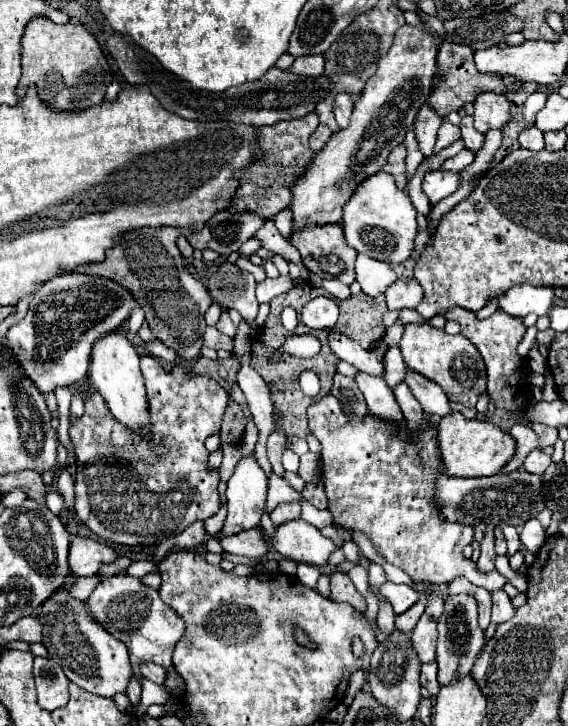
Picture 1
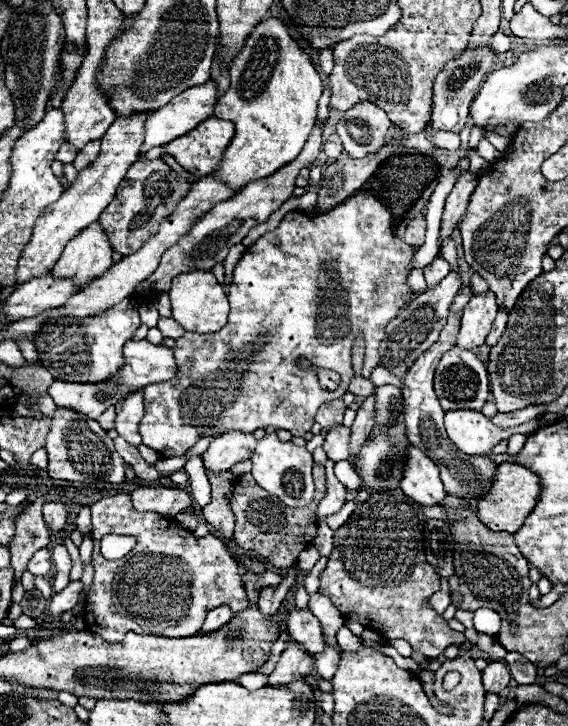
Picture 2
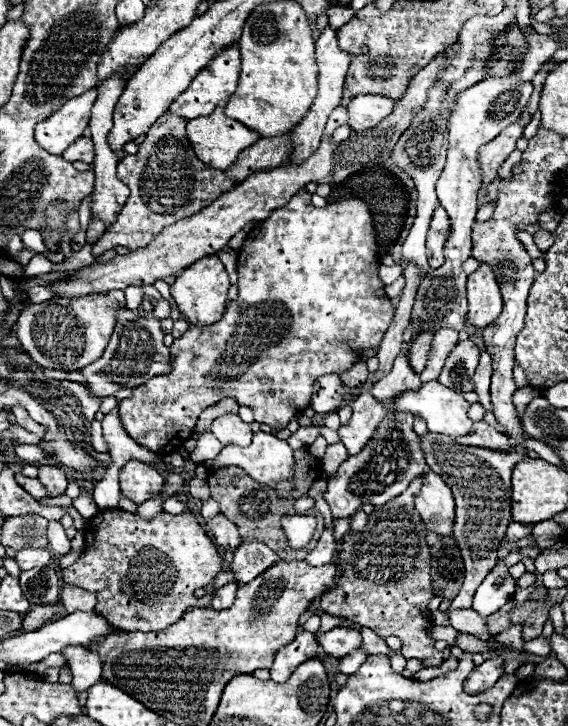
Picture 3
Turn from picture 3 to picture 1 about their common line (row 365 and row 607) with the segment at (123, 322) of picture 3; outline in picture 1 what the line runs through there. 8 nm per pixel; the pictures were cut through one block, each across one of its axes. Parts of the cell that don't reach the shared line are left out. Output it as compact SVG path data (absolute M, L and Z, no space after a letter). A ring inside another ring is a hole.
M130 574L110 576L94 588L94 592L90 594L90 598L86 602L88 602L94 618L106 630L110 630L110 634L118 636L126 644L130 662L132 662L133 676L138 678L140 685L142 685L143 679L140 674L142 662L150 660L150 662L156 662L166 668L172 666L172 650L174 650L178 638L182 636L184 622L174 610L170 610L160 600L158 590L154 590L152 586L146 586L140 578L130 576Z

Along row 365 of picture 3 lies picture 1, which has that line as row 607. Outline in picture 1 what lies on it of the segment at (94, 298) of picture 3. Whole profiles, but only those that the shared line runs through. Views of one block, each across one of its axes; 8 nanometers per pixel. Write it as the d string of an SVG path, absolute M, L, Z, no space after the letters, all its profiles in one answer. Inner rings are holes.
M74 582L68 586L64 584L36 608L36 616L44 628L42 644L48 650L48 656L70 678L70 682L78 684L86 692L112 698L114 694L126 690L128 680L132 676L128 650L118 638L114 638L92 618L84 600L76 600L70 596L72 586Z

